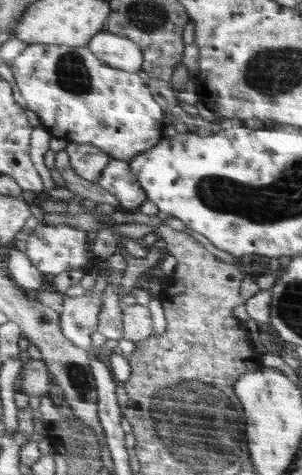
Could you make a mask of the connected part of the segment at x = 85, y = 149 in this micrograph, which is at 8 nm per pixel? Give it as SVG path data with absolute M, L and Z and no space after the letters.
M71 142L66 150L70 153L73 167L85 179L100 182L101 176L114 159L109 152L95 144Z

